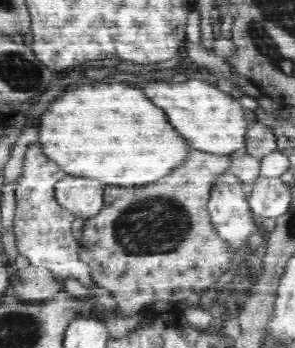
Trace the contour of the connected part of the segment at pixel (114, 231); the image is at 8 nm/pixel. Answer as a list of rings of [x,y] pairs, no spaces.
[[[191,149],[187,158],[160,179],[160,183],[144,187],[104,187],[104,207],[98,215],[77,226],[78,253],[79,258],[88,264],[94,285],[114,295],[119,317],[137,315],[150,306],[150,301],[180,301],[192,291],[198,293],[215,287],[220,277],[230,269],[232,252],[228,250],[228,242],[214,230],[207,203],[214,180],[230,171],[231,158],[232,155],[214,155]]]

